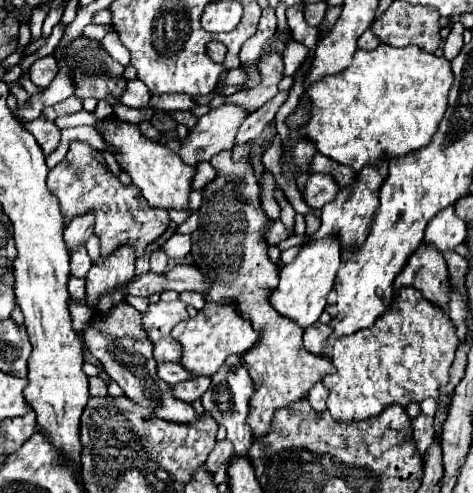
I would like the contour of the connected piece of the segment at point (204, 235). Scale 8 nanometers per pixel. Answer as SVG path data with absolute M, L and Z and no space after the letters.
M229 150L215 154L211 158L211 164L217 168L217 178L211 184L207 184L207 190L203 194L203 204L199 208L199 228L191 234L191 240L193 240L191 254L195 258L195 264L203 270L203 274L211 282L211 288L205 294L205 298L207 300L223 300L223 296L231 296L239 304L239 312L247 320L253 322L253 328L257 332L261 332L259 342L243 354L243 366L247 368L247 372L253 380L253 386L255 386L255 394L249 400L247 424L251 426L253 436L261 438L269 432L273 414L281 406L287 406L287 404L293 404L293 402L305 398L307 392L311 390L311 386L321 382L325 376L333 374L335 366L331 364L329 358L317 356L317 354L311 354L309 350L305 350L301 326L293 324L289 318L281 318L281 314L277 314L277 310L273 310L273 306L269 306L269 294L277 286L279 276L277 276L275 262L271 262L267 256L267 244L263 242L263 232L265 232L265 224L269 222L269 218L263 214L263 210L259 206L259 184L253 174L253 168L247 164L247 160L231 162Z

